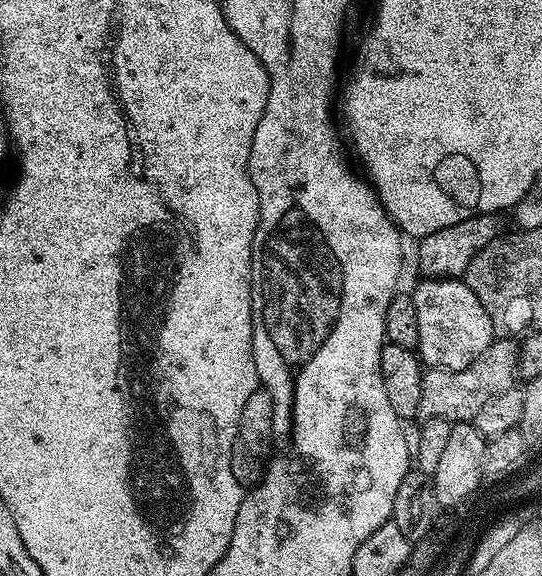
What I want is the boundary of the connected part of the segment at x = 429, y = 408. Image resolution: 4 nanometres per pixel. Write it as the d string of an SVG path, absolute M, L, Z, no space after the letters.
M509 338L494 339L493 343L487 346L487 350L483 350L483 354L479 354L479 358L475 358L475 362L471 362L471 366L458 372L452 372L446 368L429 368L422 375L420 415L425 418L430 416L443 418L450 422L471 422L479 414L479 410L483 410L483 405L491 402L491 398L495 398L495 394L503 394L508 388L514 387L513 375L516 377L518 372L518 345Z

